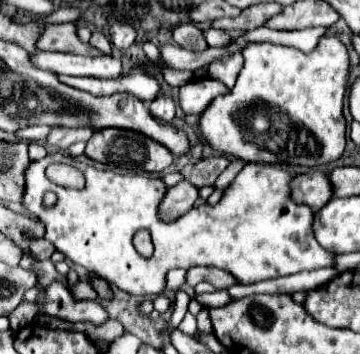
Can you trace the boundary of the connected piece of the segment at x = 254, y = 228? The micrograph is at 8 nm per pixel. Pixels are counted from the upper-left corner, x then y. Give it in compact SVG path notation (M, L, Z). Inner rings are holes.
M50 151L44 159L32 161L26 169L26 185L24 185L24 197L22 205L32 211L46 227L46 239L56 245L60 253L64 253L72 263L82 265L84 269L100 275L110 285L130 293L130 295L160 295L166 289L166 273L174 267L190 269L196 265L210 265L224 269L232 273L240 283L258 283L264 279L276 279L282 275L292 275L298 271L310 271L320 267L334 267L334 255L330 251L324 251L318 241L314 239L312 223L314 223L314 209L308 205L300 205L290 197L290 183L296 177L294 171L282 169L280 165L260 165L250 163L240 173L238 179L226 189L224 197L216 205L200 205L186 211L182 217L178 217L172 223L160 221L156 213L156 191L160 191L160 185L164 181L160 177L148 177L150 174L134 173L121 167L112 167L103 163L84 165L62 151ZM50 163L66 163L74 165L84 173L86 185L84 189L70 189L60 187L52 183L46 177L46 167ZM46 191L54 191L58 195L58 201L52 209L42 207L42 195ZM138 229L148 229L154 243L154 255L144 259L138 255L138 251L132 245L132 237Z

